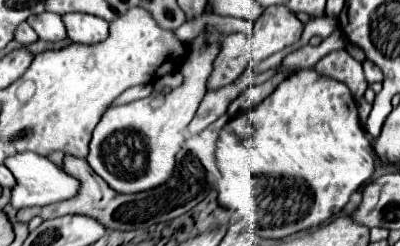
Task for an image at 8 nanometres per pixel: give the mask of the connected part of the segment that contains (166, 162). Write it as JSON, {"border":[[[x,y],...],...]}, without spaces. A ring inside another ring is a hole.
{"border":[[[204,45],[200,51],[190,53],[180,67],[186,81],[184,85],[176,87],[168,95],[150,95],[128,105],[110,107],[102,115],[94,129],[86,161],[90,161],[94,173],[100,175],[110,185],[110,189],[128,195],[150,191],[170,179],[176,165],[176,153],[180,151],[186,137],[186,129],[206,93],[206,77],[212,73],[212,61],[216,55],[218,45]]]}

